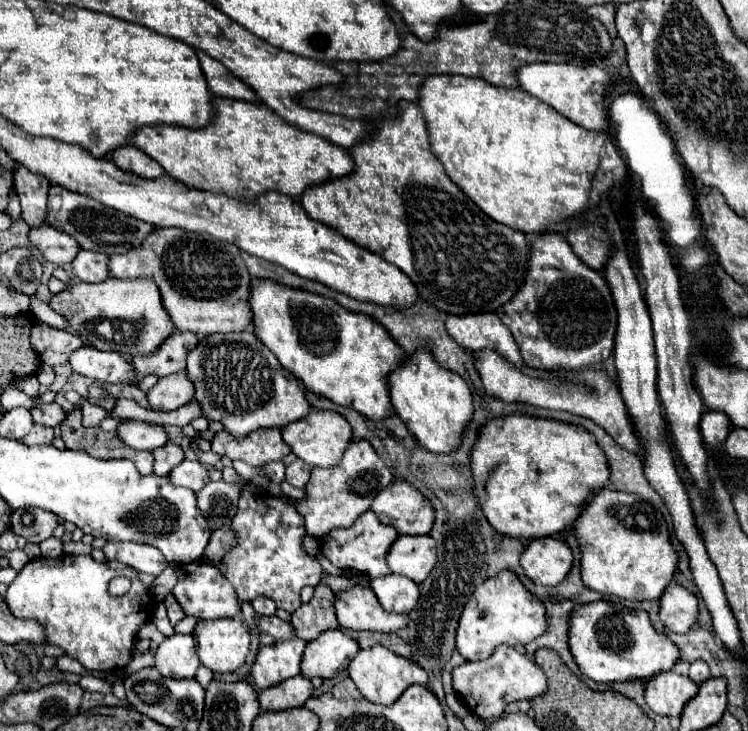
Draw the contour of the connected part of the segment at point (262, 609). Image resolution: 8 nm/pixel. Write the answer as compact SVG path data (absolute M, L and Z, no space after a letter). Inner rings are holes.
M262 598L262 600L254 600L254 610L258 616L274 616L276 614L276 604L268 598Z

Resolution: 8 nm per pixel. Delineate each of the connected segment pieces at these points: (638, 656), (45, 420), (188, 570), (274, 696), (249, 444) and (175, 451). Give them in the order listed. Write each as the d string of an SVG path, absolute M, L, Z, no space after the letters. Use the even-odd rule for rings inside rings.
M606 600L576 606L570 612L568 644L582 674L594 682L648 680L660 672L672 670L674 662L680 658L678 648L664 634L654 630L644 610Z
M56 402L36 404L32 408L32 418L38 424L48 424L48 426L54 428L64 418L64 412L62 412L62 408Z
M204 560L184 564L176 570L178 582L172 590L174 598L182 606L184 614L196 616L200 620L212 620L212 618L234 618L240 614L240 608L236 608L236 596L232 596L232 588L228 588L228 582L224 576L220 576L220 570Z
M304 676L288 678L276 686L258 692L258 702L262 710L290 710L304 706L304 702L312 696L314 686Z
M268 428L268 432L250 432L242 438L228 436L228 432L218 432L212 440L212 452L260 468L266 462L282 460L290 454L290 448L282 440L278 428Z
M168 442L166 446L156 448L152 454L154 454L154 474L156 476L168 476L168 472L184 460L182 448L174 442Z

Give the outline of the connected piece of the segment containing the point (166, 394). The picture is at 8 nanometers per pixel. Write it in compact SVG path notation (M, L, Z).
M186 372L160 378L158 384L148 392L148 404L152 410L170 412L188 404L194 396L194 386L186 378Z

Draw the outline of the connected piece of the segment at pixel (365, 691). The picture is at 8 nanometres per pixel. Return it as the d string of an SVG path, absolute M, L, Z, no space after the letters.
M376 644L370 648L360 650L352 662L348 664L348 674L352 678L352 682L356 684L356 688L360 690L362 696L366 696L370 702L374 704L386 704L390 706L392 702L398 700L398 696L412 684L426 684L426 672L416 666L414 662L410 662L408 658L396 656L394 652L390 652L388 648Z

